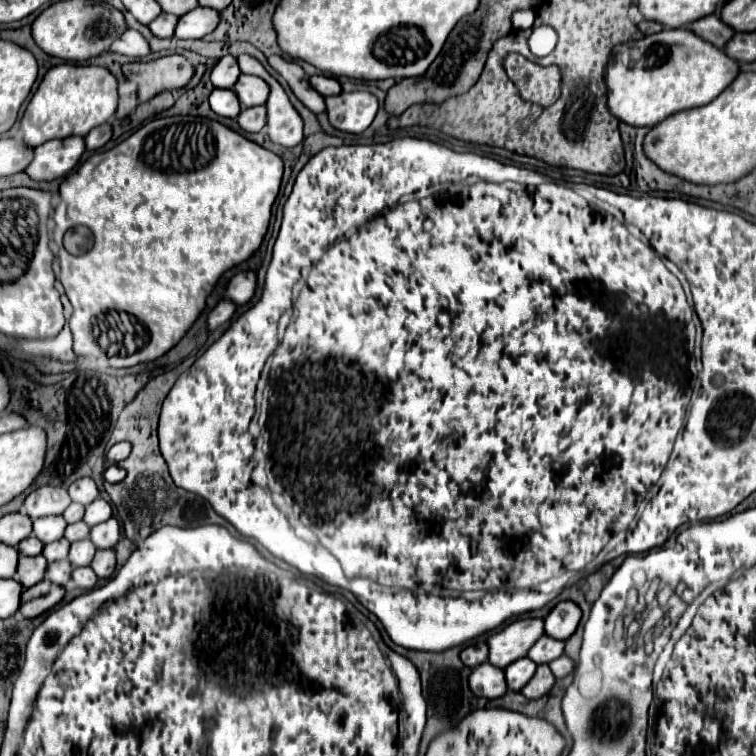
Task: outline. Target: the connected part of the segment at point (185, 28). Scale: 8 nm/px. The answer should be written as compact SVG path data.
M195 8L193 12L187 12L179 18L175 36L177 38L203 38L211 34L219 24L219 12L213 12L213 8Z

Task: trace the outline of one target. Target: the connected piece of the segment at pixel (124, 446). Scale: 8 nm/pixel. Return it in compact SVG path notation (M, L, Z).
M117 442L117 444L109 450L107 456L109 456L111 460L119 462L119 460L125 460L129 454L131 454L131 444L129 444L129 442Z

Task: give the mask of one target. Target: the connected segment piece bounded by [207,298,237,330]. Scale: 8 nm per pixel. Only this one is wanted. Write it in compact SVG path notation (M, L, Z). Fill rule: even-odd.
M227 298L219 300L217 306L215 306L215 308L211 310L211 314L209 314L209 320L207 320L209 330L215 330L215 328L219 328L221 324L225 324L225 322L233 316L235 308L237 308L237 306L235 306L231 300L227 300Z

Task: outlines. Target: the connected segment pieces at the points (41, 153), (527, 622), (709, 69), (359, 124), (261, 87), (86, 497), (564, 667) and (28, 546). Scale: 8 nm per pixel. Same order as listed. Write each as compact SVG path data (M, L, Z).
M81 136L49 140L35 148L35 158L25 172L33 180L61 178L75 168L83 152L85 152L85 140Z
M523 618L511 622L487 640L489 662L499 668L509 666L511 662L527 656L529 648L537 638L541 638L541 634L545 634L543 618Z
M667 28L641 40L625 42L613 48L607 64L609 112L629 126L655 126L667 116L705 106L715 100L739 74L735 60L723 50L707 44L687 28Z
M365 90L341 92L337 96L325 98L325 102L331 126L353 134L361 134L363 130L367 130L379 108L377 98Z
M241 74L233 90L237 92L243 108L261 106L261 104L265 104L265 100L269 96L269 86L261 78L249 76L249 74Z
M81 478L81 480L75 480L75 482L69 486L69 496L71 496L73 502L91 504L95 498L99 498L99 490L97 490L95 480Z
M565 654L559 656L557 660L553 660L549 666L551 666L555 678L565 678L567 674L571 674L575 670L575 662L569 656L565 656Z
M29 536L29 538L25 538L25 540L19 542L17 550L19 550L23 556L37 556L37 554L43 552L43 544L41 544L41 540L37 540L35 536Z

